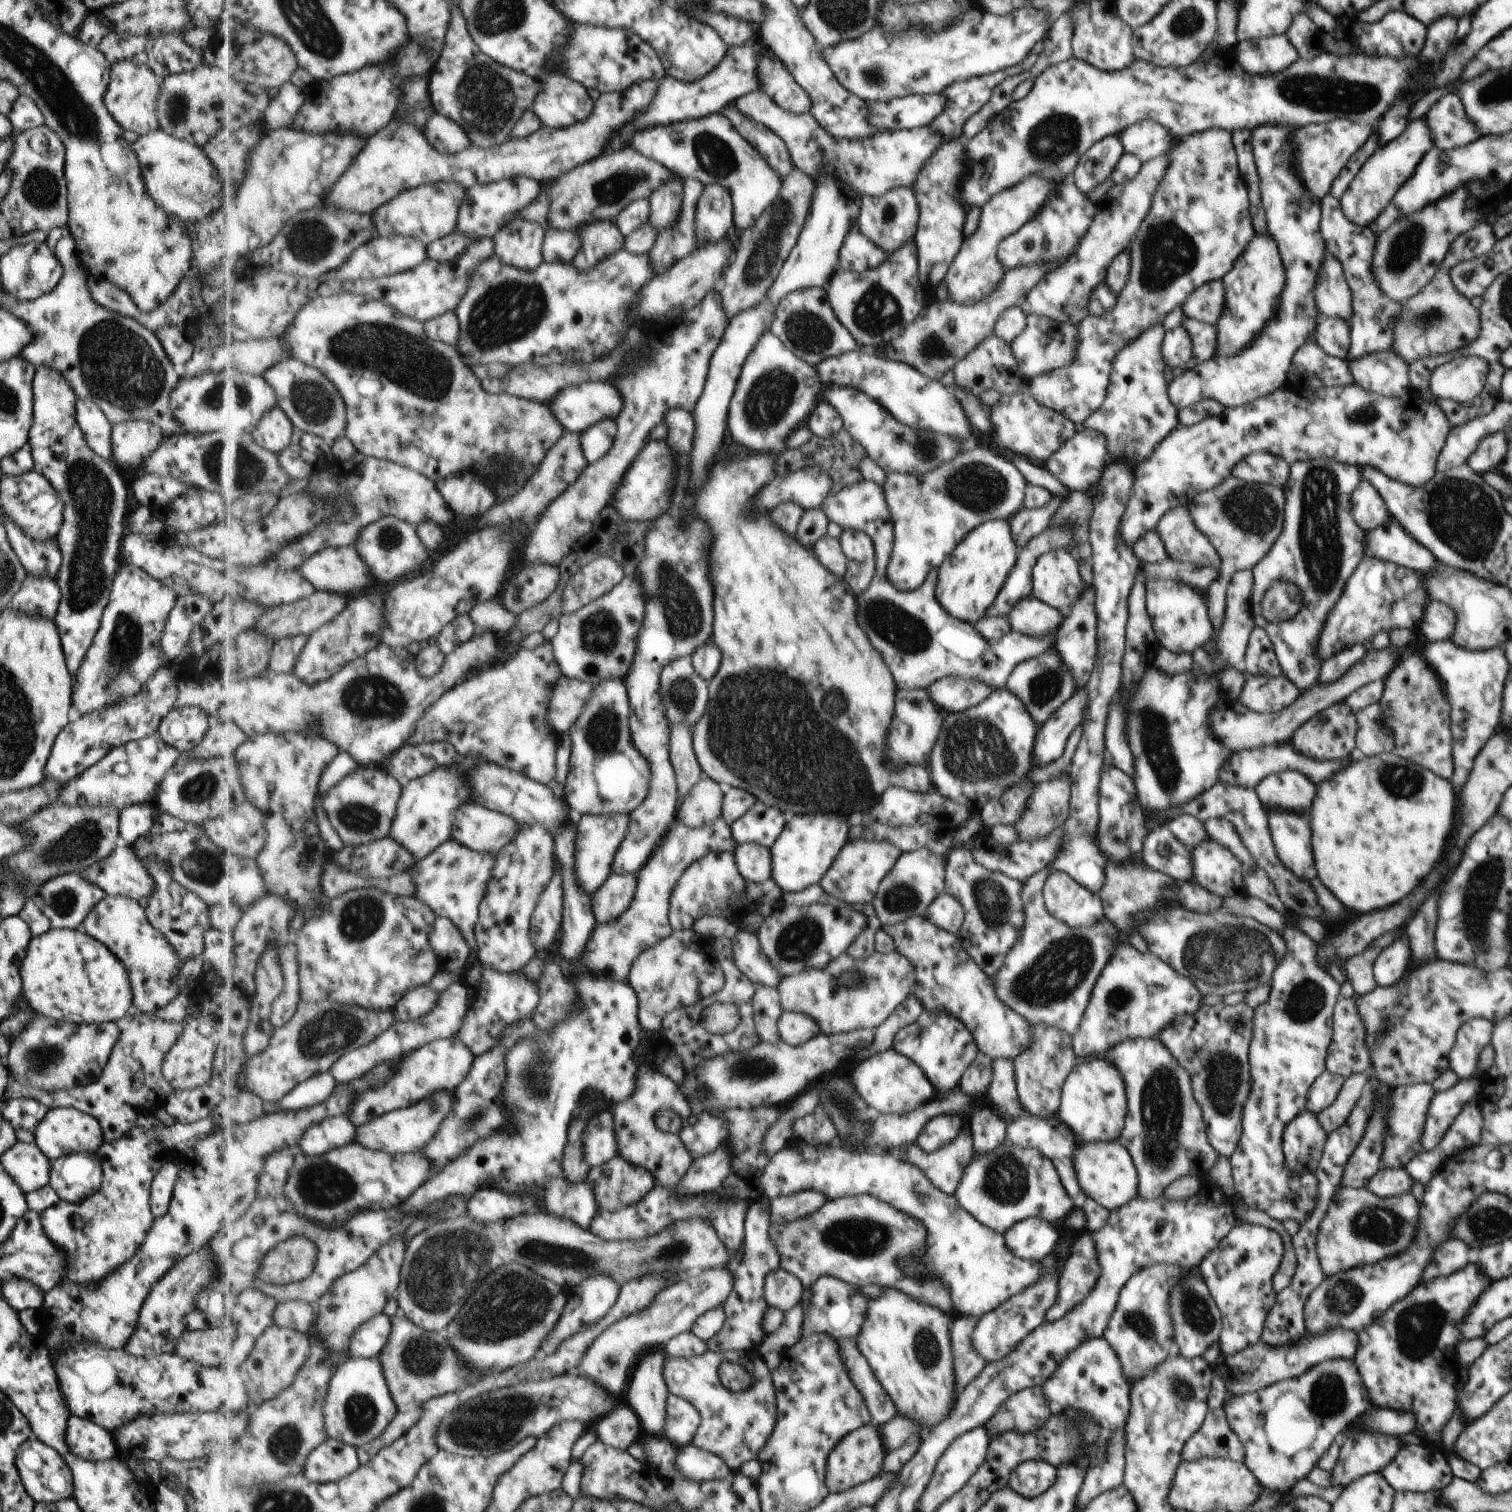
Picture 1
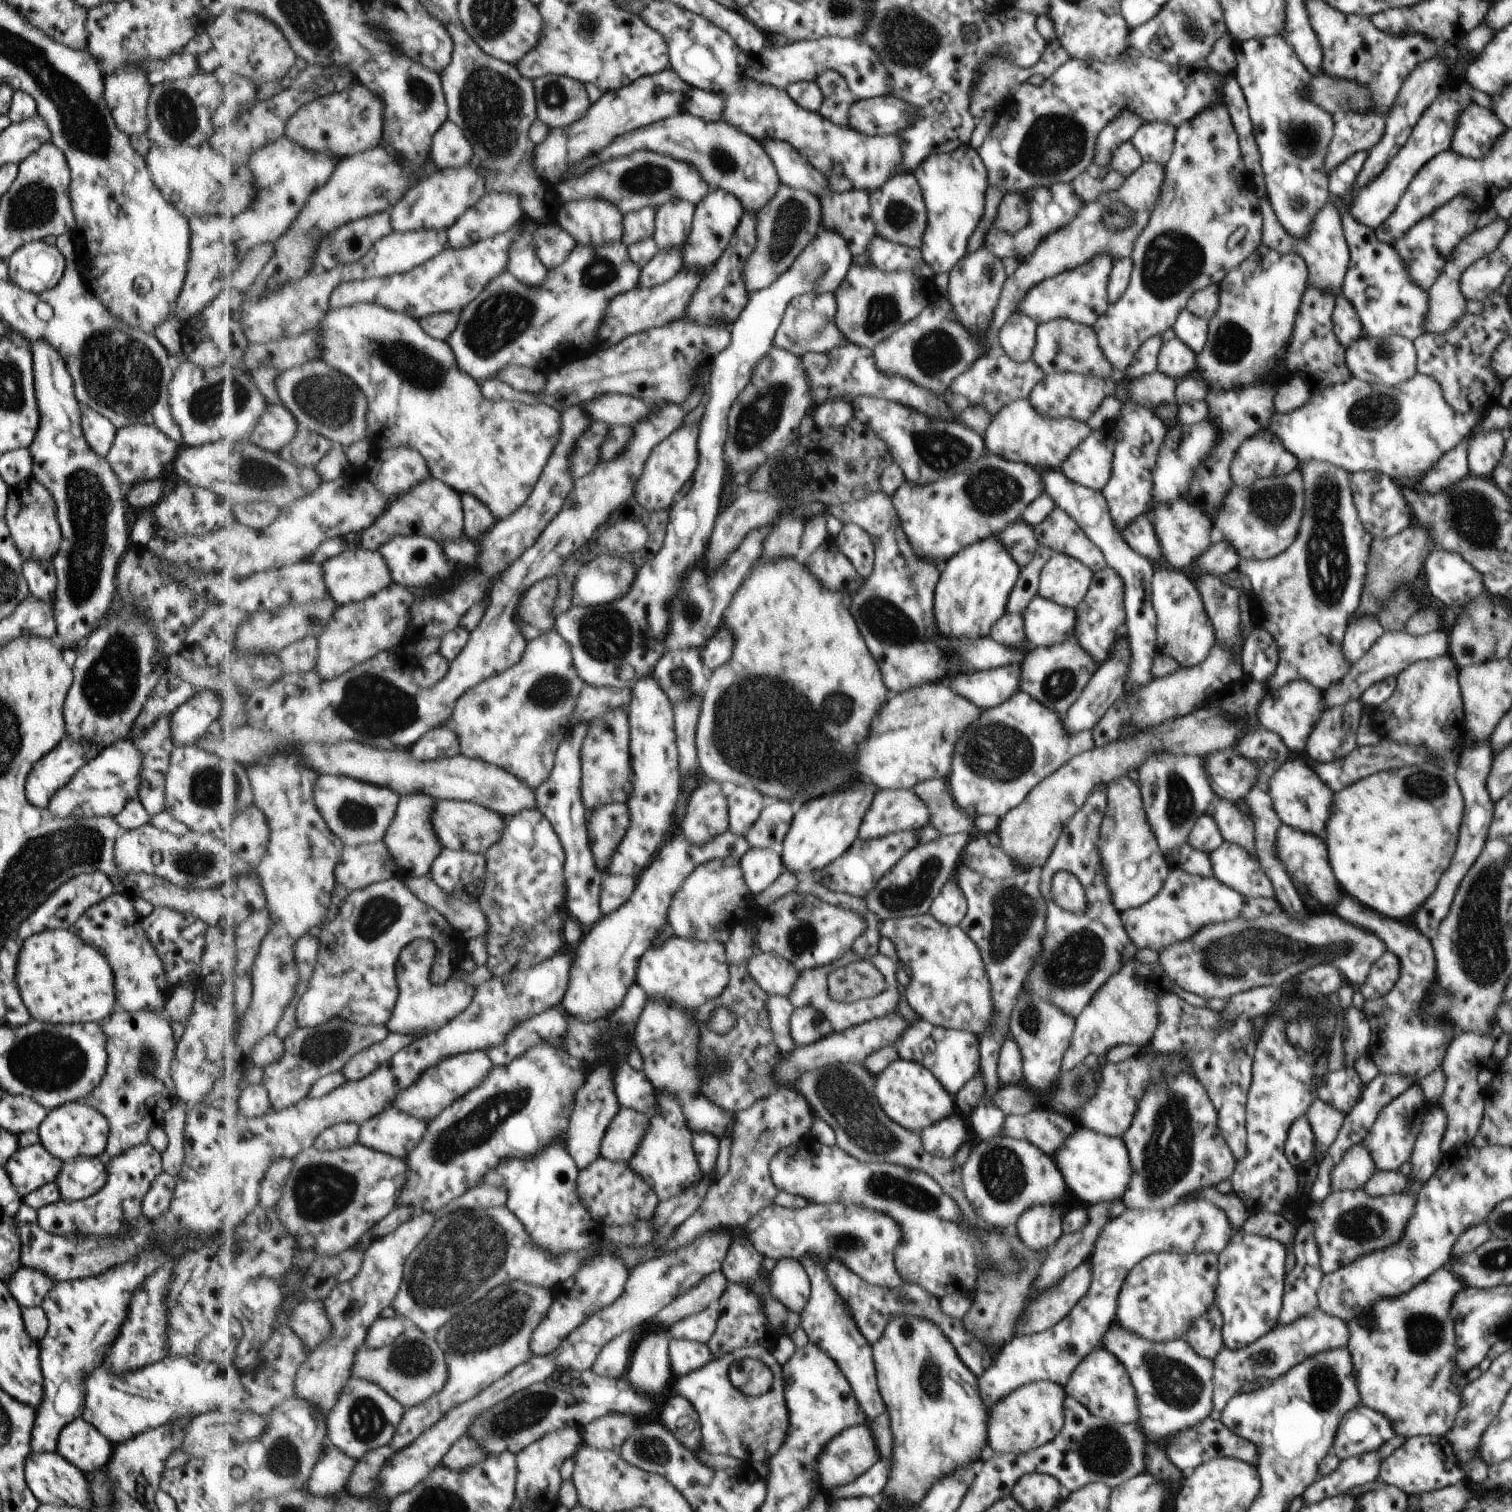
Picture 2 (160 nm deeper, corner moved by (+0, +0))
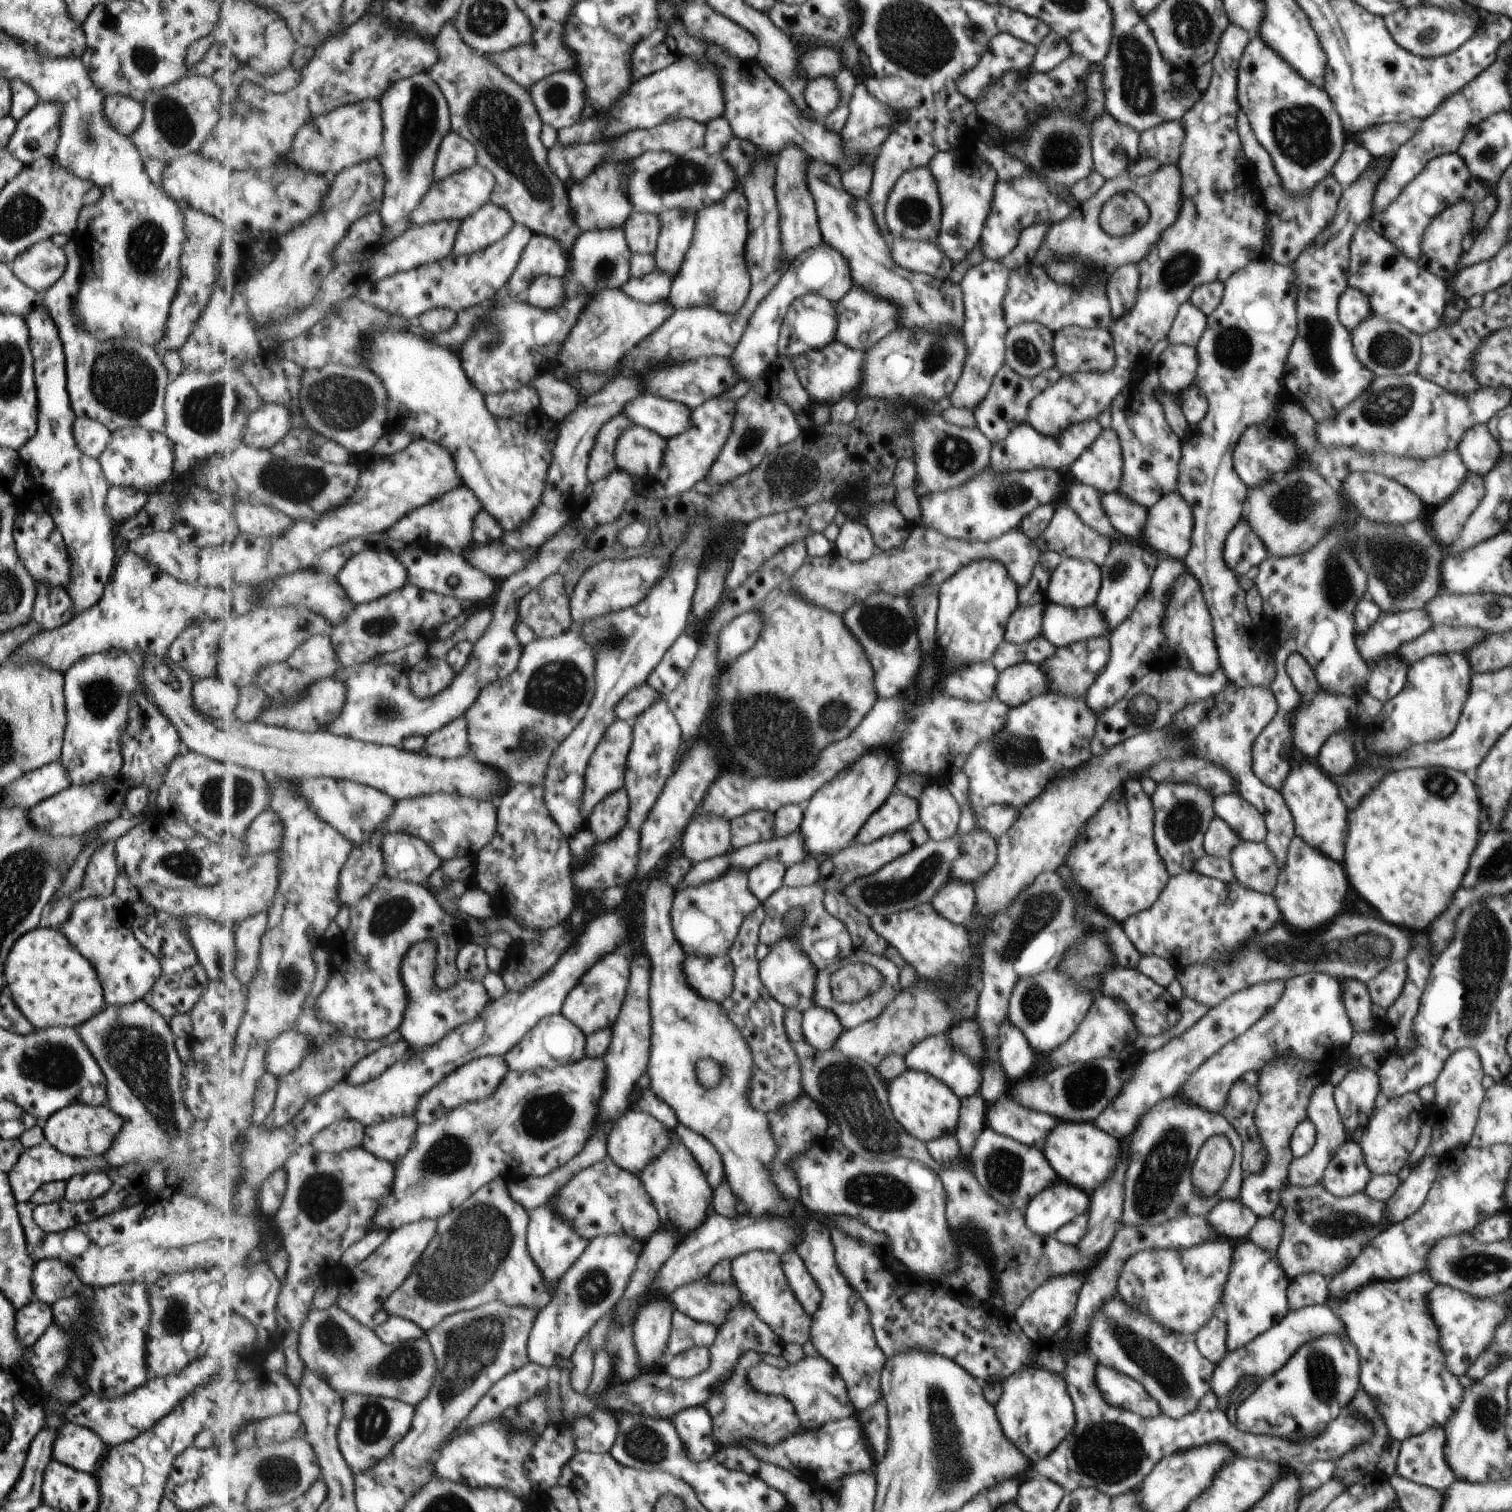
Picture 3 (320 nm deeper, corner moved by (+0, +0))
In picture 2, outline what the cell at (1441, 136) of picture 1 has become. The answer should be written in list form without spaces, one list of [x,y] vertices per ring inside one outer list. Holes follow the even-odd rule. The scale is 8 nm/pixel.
[[[1471,104],[1458,119],[1450,149],[1462,157],[1480,159],[1506,132],[1506,126],[1490,108]]]

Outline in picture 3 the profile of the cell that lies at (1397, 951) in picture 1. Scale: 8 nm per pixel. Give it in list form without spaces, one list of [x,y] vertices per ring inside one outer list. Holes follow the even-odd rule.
[[[1391,962],[1387,968],[1383,968],[1375,978],[1365,982],[1367,994],[1370,994],[1371,1002],[1377,1006],[1387,1009],[1395,998],[1402,994],[1406,983],[1406,964]]]

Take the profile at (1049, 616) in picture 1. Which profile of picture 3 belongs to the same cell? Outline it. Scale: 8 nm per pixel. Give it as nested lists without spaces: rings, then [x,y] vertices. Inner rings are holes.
[[[1045,602],[1040,634],[1053,647],[1070,646],[1109,634],[1106,631],[1103,616],[1093,605],[1074,610]]]

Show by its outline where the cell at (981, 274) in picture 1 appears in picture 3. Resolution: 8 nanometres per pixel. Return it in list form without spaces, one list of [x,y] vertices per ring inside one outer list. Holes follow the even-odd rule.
[[[984,259],[978,266],[971,266],[957,286],[961,290],[963,305],[963,324],[960,330],[965,340],[966,360],[962,367],[961,379],[949,397],[949,405],[954,408],[975,409],[983,396],[990,390],[991,378],[1005,363],[1005,324],[1001,314],[1001,300],[1005,290],[1009,290],[1007,270],[999,260]]]

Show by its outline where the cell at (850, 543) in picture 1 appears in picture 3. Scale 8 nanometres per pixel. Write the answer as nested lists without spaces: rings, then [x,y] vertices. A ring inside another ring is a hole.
[[[849,518],[840,528],[835,550],[852,562],[869,562],[877,553],[877,546],[871,530],[865,524]]]

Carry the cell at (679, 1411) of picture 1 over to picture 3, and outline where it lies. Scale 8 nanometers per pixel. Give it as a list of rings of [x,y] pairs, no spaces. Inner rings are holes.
[[[703,1406],[685,1408],[673,1416],[672,1422],[682,1436],[687,1454],[695,1462],[709,1460],[717,1454],[719,1444],[713,1438],[713,1423],[709,1411]]]

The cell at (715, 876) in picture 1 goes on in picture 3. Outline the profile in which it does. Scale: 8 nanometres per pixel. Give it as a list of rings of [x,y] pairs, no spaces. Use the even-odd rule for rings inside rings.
[[[729,868],[721,878],[709,884],[691,886],[675,892],[671,910],[674,934],[687,955],[705,958],[726,956],[735,945],[743,922],[762,907],[759,898],[751,891],[750,871]]]

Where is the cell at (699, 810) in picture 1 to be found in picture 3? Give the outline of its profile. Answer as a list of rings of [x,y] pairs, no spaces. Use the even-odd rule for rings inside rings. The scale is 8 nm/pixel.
[[[700,811],[687,826],[680,846],[694,864],[727,855],[733,850],[731,820]]]

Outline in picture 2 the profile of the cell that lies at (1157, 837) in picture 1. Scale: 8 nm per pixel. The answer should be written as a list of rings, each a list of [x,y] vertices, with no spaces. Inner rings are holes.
[[[1185,844],[1169,855],[1163,855],[1171,869],[1179,868],[1200,877],[1213,877],[1212,864],[1207,853]]]

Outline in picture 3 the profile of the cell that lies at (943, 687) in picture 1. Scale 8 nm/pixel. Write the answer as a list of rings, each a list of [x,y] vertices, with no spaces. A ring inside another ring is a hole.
[[[1021,662],[997,672],[992,698],[1007,707],[1019,706],[1039,694],[1047,693],[1047,680],[1037,664]]]

